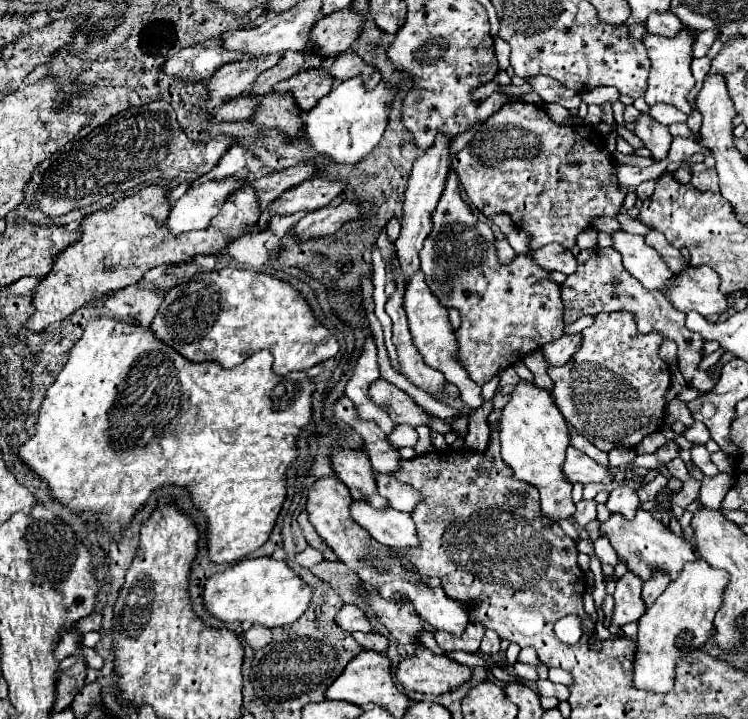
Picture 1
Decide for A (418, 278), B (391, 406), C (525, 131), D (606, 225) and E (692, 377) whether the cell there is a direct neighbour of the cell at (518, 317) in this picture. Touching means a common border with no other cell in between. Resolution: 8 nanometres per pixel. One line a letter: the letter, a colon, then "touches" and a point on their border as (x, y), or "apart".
A: touches (462, 364)
B: apart
C: touches (458, 177)
D: apart
E: touches (562, 304)

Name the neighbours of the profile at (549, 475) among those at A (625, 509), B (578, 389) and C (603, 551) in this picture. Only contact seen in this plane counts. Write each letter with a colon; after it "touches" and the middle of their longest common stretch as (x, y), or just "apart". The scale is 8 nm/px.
A: apart
B: touches (560, 411)
C: apart

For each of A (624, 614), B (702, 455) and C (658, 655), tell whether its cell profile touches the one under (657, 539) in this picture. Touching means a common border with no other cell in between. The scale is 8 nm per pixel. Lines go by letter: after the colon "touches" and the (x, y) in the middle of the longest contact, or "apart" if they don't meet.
A: touches (636, 576)
B: apart
C: touches (682, 569)

